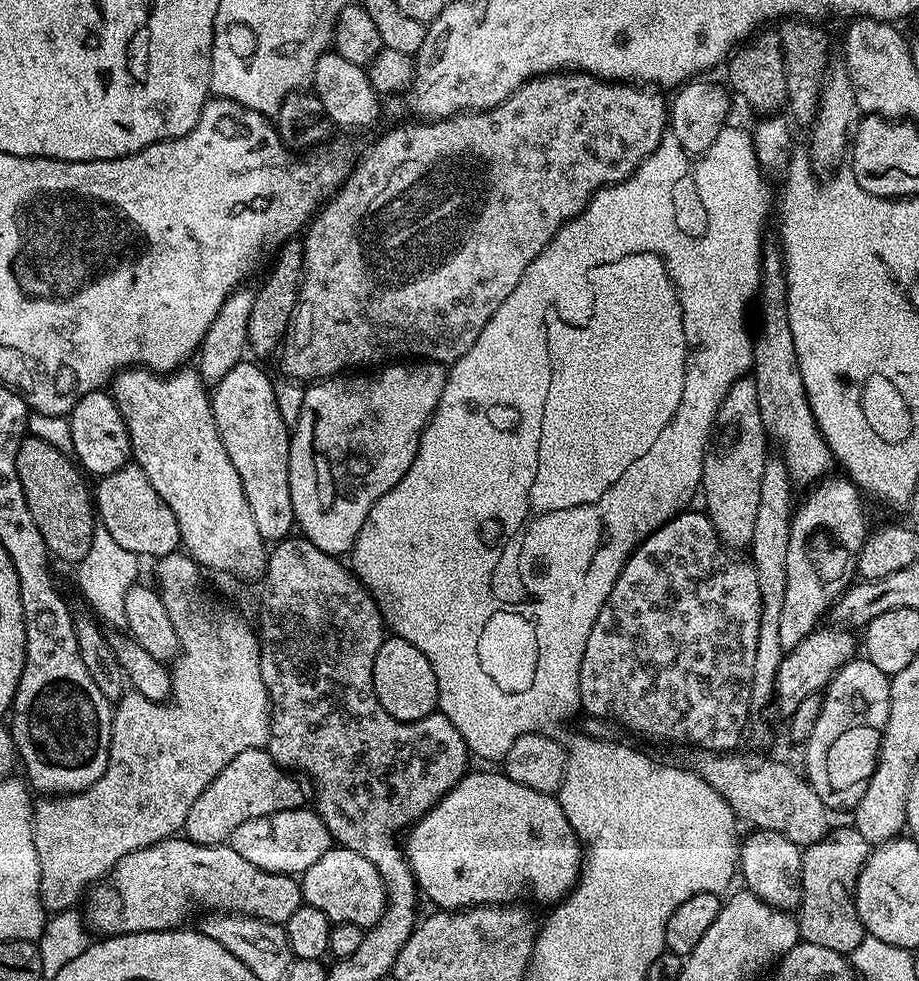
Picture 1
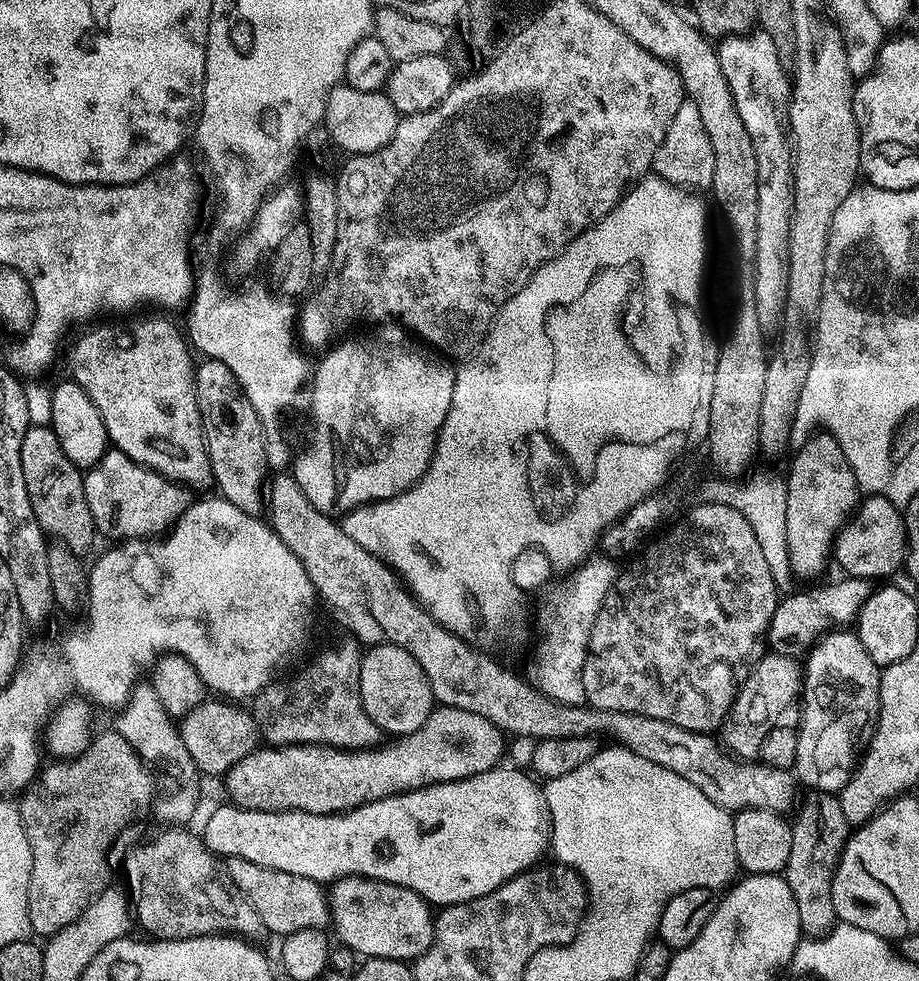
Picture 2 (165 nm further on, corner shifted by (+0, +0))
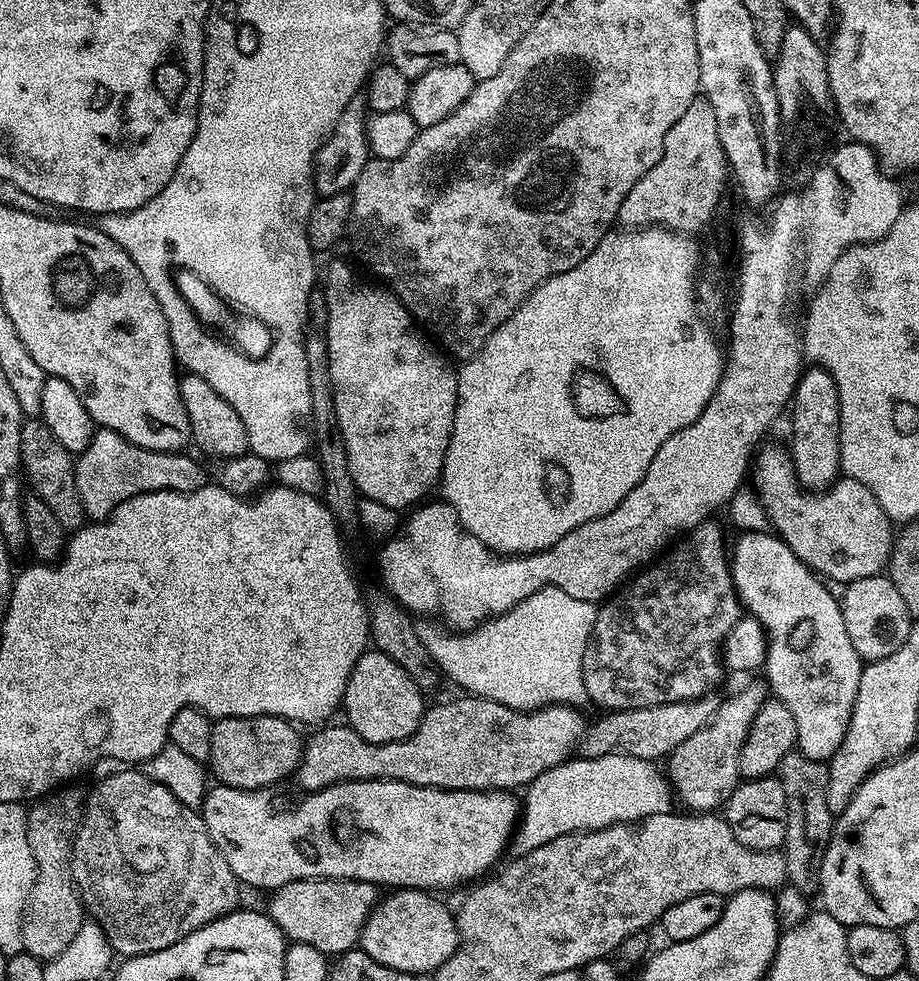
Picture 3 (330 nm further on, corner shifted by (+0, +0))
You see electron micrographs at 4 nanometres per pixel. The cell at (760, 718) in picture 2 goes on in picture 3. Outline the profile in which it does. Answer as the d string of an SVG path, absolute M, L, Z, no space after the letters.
M748 684L733 696L725 695L712 716L712 721L702 726L698 734L690 734L690 738L686 738L686 742L682 742L682 746L675 748L672 755L667 757L667 779L675 799L679 803L681 800L688 807L685 809L696 814L711 813L716 807L719 809L727 805L733 790L741 783L740 751L746 734L750 732L750 726L766 699L765 685L760 684Z

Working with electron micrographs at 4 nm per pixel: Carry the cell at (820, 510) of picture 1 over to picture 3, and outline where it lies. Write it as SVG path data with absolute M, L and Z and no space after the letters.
M808 366L800 373L792 396L792 465L801 485L822 490L841 475L840 467L840 395L834 378L821 366Z

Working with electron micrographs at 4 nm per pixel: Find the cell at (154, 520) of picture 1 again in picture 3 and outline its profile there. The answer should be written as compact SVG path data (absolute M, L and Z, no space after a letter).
M97 427L90 446L86 446L84 452L75 457L76 489L78 498L84 507L85 517L95 522L105 520L122 502L134 498L138 494L147 492L196 492L199 488L209 483L210 476L204 473L204 468L192 456L184 456L183 451L159 452L158 450L146 450L109 428Z

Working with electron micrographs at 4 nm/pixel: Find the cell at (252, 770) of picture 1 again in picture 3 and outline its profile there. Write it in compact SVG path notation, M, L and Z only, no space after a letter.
M461 695L461 700L436 704L427 709L420 720L420 728L408 740L371 744L347 726L324 726L304 746L298 777L305 793L316 792L343 780L401 780L423 788L447 788L449 792L495 792L517 790L532 784L542 774L563 764L579 749L586 733L586 723L579 707L571 704L548 704L532 711L520 711L488 700L486 697Z

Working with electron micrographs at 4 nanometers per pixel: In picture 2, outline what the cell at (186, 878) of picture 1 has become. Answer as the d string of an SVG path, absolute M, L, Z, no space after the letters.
M237 856L227 857L226 867L230 878L234 878L234 886L242 890L242 894L248 899L248 905L258 914L261 925L277 932L277 937L289 936L298 930L324 930L329 927L333 910L330 907L329 893L321 881L286 874L286 870L254 866L252 862L246 862L244 858Z

